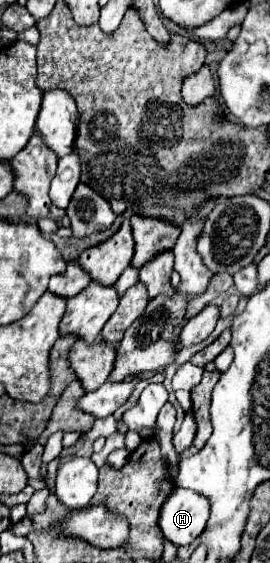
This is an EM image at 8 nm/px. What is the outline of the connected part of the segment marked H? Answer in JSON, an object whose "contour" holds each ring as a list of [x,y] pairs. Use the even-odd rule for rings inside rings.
{"contour":[[[177,487],[163,503],[159,527],[167,541],[175,547],[191,545],[205,529],[209,517],[209,503],[191,489]]]}

